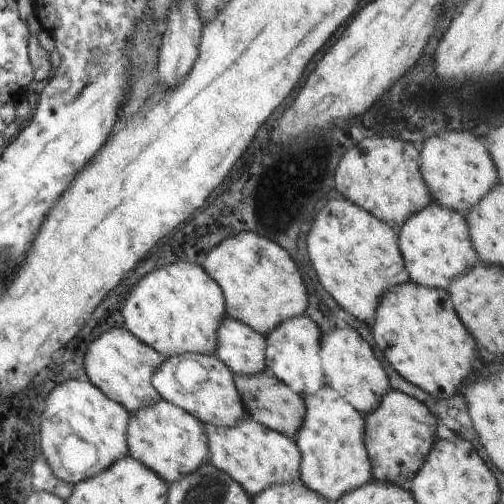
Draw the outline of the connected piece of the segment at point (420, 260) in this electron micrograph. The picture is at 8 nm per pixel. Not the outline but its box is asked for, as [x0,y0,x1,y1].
[398,203,480,291]

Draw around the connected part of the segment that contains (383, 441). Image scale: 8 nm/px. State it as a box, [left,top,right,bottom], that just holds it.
[363,389,436,491]

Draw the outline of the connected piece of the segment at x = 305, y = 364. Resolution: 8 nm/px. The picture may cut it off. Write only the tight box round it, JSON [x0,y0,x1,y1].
[265,314,327,397]

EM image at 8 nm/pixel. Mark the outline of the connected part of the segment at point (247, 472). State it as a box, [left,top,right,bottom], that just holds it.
[204,415,301,498]

